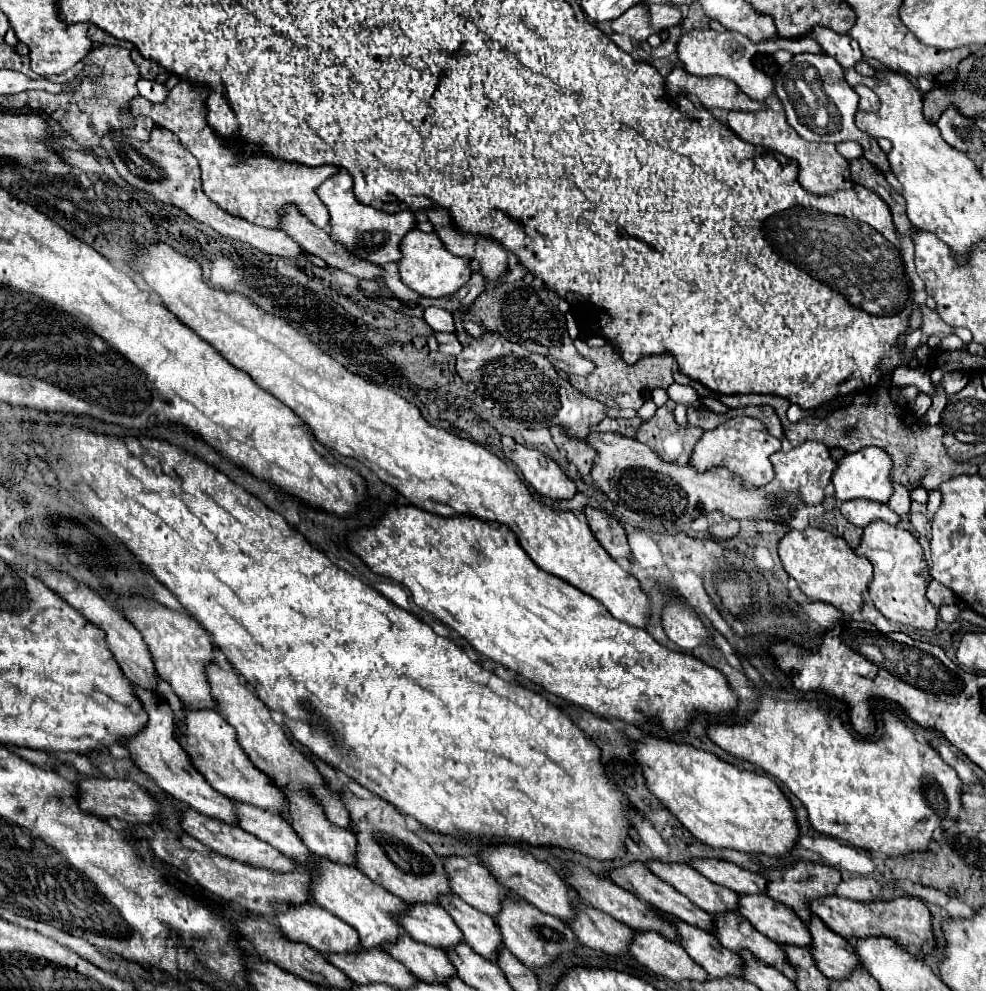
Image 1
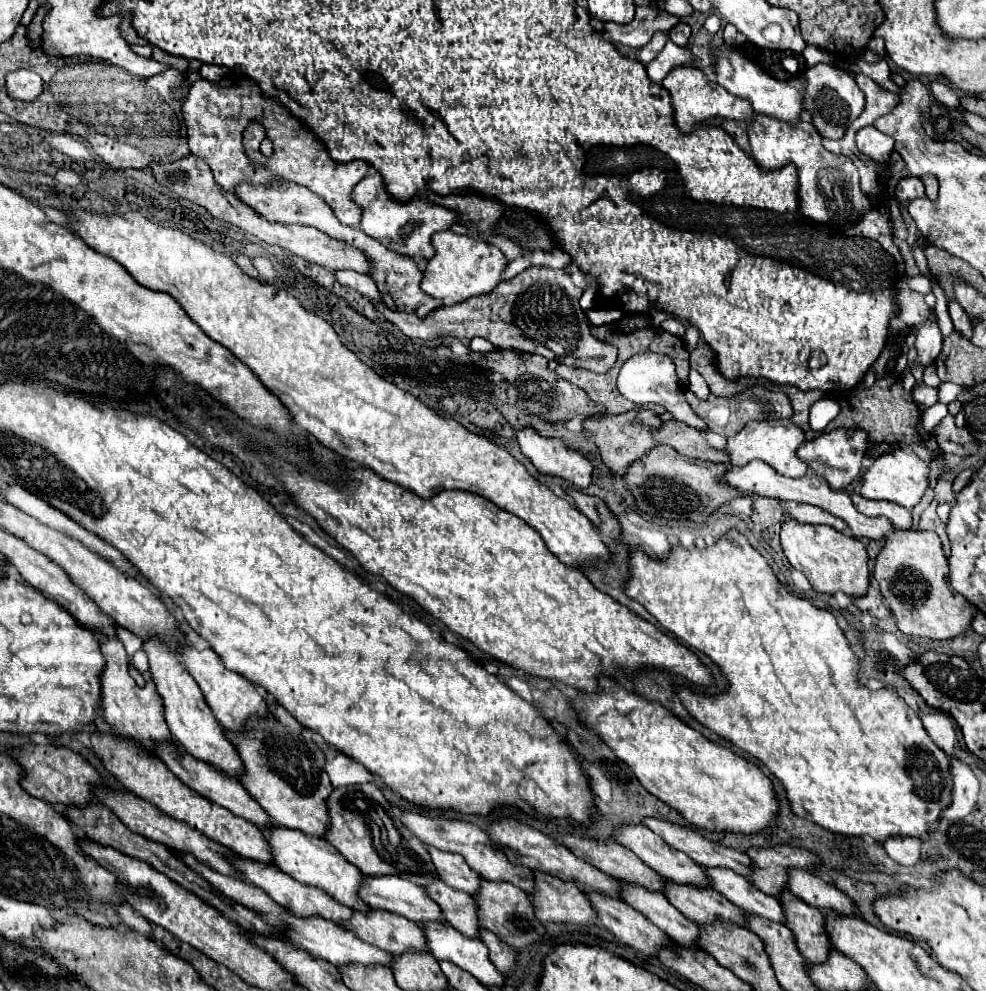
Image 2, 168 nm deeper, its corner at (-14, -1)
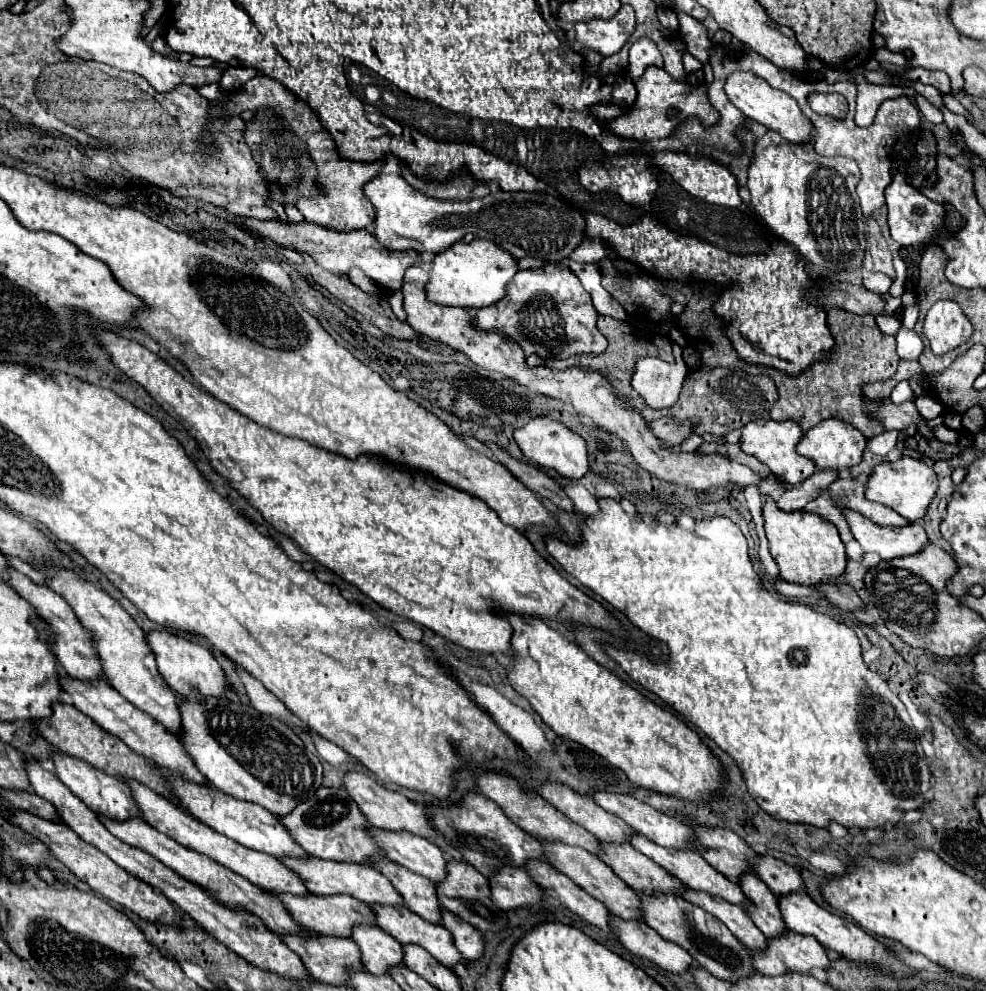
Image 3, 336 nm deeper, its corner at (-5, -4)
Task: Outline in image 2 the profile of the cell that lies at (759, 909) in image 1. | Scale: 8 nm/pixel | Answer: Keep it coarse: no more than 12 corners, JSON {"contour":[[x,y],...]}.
{"contour":[[702,867],[710,885],[746,913],[784,921],[780,901],[732,869]]}

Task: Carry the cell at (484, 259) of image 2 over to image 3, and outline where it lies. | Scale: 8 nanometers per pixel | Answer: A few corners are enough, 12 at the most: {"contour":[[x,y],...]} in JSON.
{"contour":[[487,240],[435,254],[427,298],[485,308],[517,260]]}

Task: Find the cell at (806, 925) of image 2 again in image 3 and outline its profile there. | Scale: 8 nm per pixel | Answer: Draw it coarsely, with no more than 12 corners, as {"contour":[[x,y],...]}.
{"contour":[[755,874],[739,882],[747,910],[767,938],[785,934],[779,898]]}

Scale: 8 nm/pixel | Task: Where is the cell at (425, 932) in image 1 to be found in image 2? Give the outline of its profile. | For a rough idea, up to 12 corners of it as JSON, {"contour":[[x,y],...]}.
{"contour":[[364,875],[370,907],[416,923],[444,921],[424,889],[398,875]]}

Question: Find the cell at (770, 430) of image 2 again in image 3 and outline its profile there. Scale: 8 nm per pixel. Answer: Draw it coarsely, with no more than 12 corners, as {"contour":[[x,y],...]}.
{"contour":[[793,420],[743,426],[741,450],[789,484],[817,468],[795,452]]}

